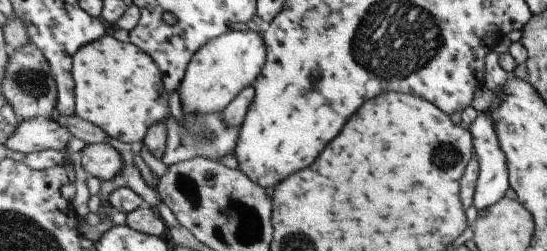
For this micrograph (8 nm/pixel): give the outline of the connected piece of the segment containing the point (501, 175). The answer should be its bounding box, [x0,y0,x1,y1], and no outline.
[468,112,509,212]

